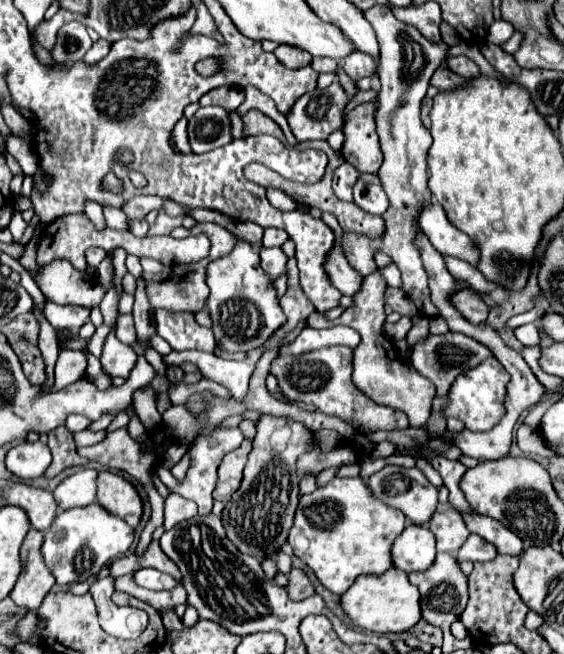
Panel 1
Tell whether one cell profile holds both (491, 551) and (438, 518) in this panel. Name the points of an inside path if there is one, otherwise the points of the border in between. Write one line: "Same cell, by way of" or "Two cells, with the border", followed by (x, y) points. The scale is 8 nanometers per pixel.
Two cells, with the border (456, 557), (456, 553), (459, 552), (459, 550), (463, 547), (463, 544), (466, 544), (467, 538), (469, 538), (469, 536), (472, 533)

